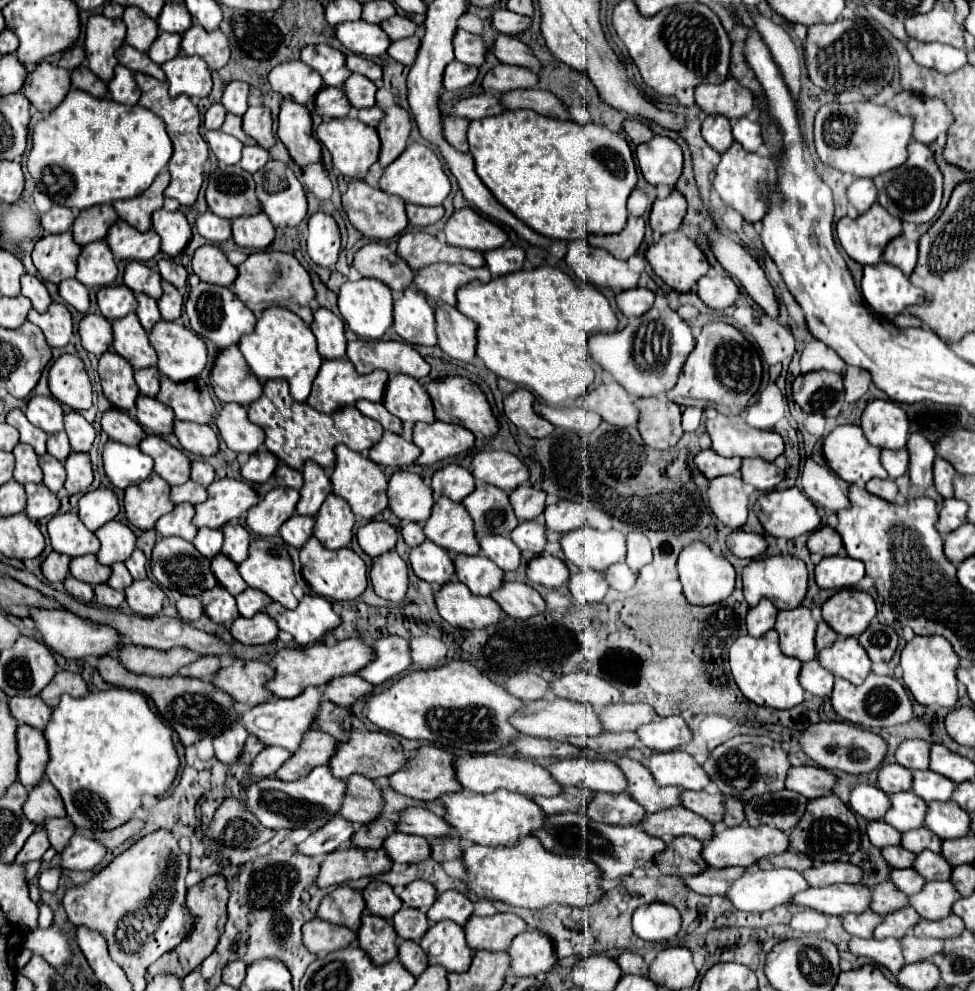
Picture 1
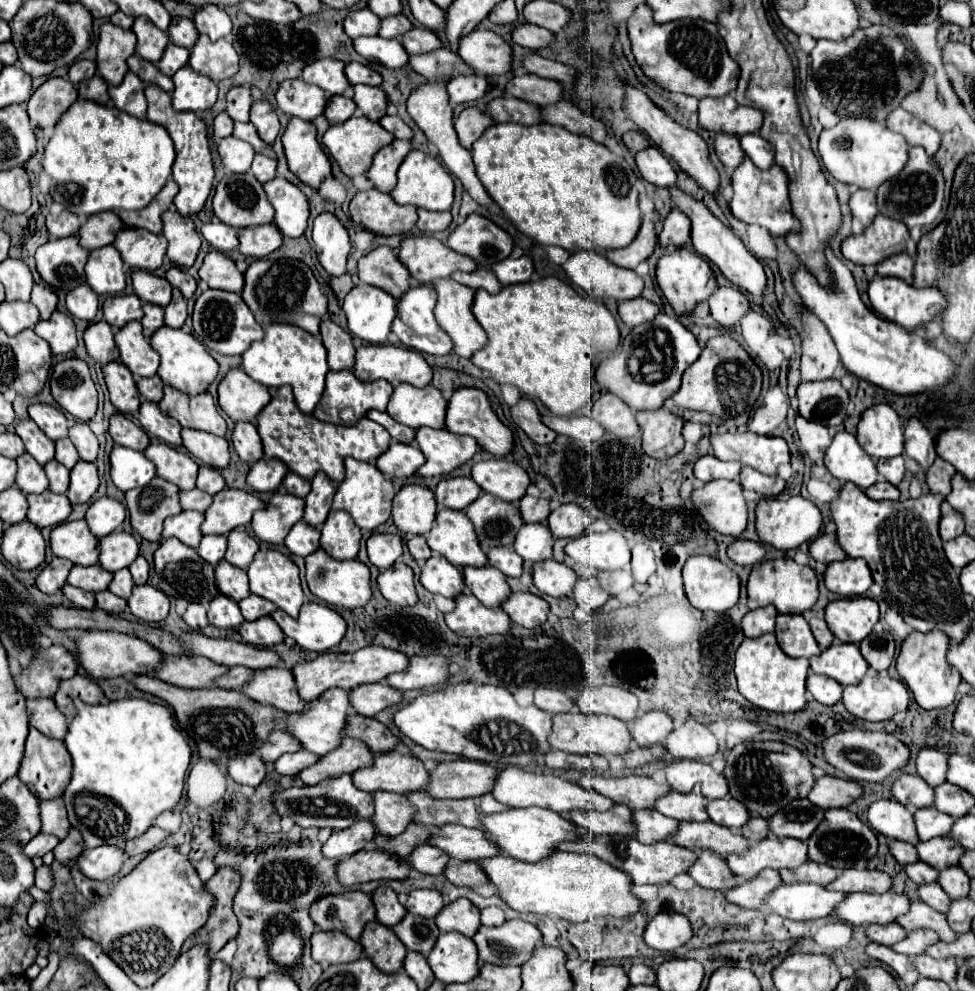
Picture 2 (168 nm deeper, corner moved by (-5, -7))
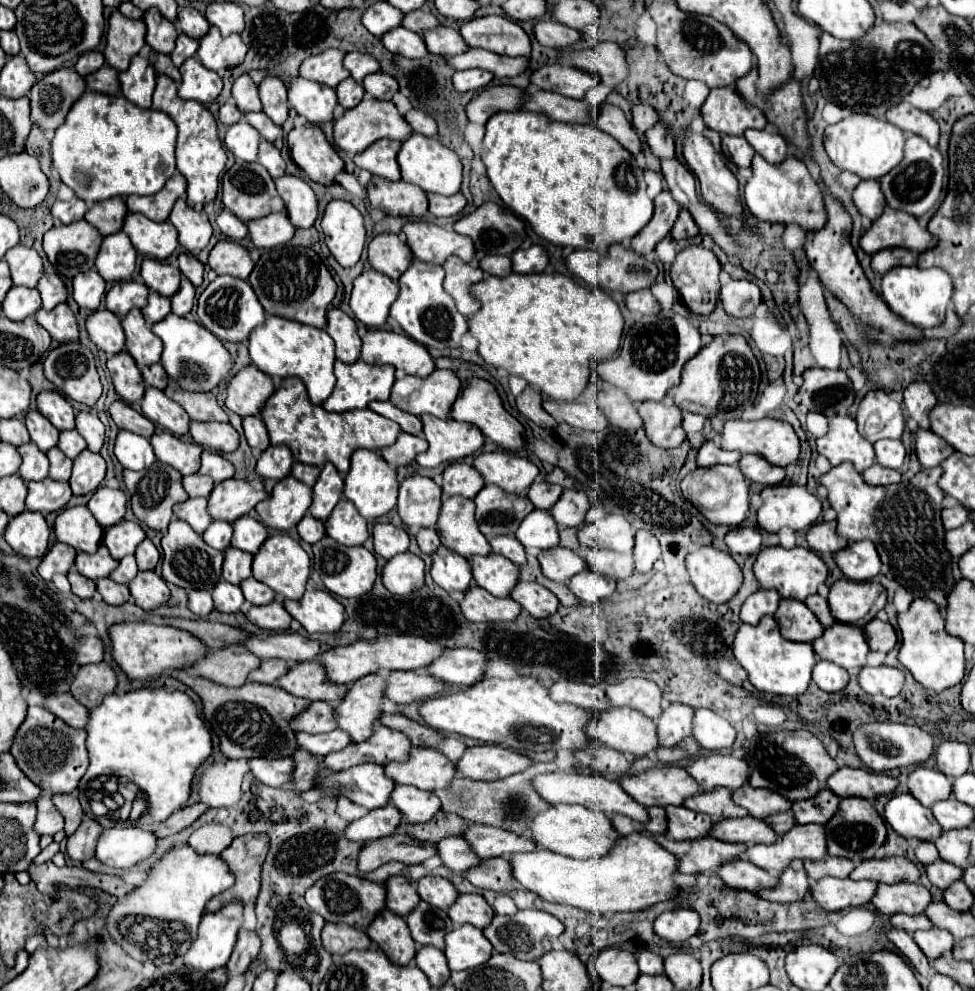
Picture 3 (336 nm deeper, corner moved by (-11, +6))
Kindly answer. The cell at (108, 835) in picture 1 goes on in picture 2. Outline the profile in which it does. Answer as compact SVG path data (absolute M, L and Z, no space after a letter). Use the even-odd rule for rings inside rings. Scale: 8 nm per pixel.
M151 826L149 832L145 832L143 836L139 836L137 840L129 840L125 844L125 852L129 856L135 856L135 854L149 854L157 844L161 844L161 840L165 840L169 836L169 832L157 828L157 826Z

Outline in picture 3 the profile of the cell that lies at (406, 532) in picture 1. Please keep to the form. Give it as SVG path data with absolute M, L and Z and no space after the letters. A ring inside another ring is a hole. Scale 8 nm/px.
M419 529L419 533L417 533L417 545L419 545L419 549L423 551L423 553L427 553L427 555L431 555L441 543L439 543L439 535L437 535L437 531L435 529Z

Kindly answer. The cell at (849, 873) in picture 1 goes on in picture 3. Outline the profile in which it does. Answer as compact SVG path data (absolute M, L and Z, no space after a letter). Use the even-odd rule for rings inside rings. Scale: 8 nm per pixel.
M885 857L885 859L865 859L849 875L851 879L869 879L877 883L899 883L917 881L919 869L905 857Z

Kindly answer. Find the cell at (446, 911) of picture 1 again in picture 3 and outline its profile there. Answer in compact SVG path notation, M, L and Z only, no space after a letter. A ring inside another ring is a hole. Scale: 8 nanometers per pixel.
M475 893L473 895L459 895L447 913L449 913L453 925L471 923L479 929L487 927L495 915L491 905L481 895L475 895Z

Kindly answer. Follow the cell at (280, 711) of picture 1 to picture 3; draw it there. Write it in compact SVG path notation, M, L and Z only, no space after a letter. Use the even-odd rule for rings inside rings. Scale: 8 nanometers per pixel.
M365 675L349 683L347 695L335 707L337 729L349 733L353 743L361 743L371 735L373 723L379 719L379 701L383 699L383 675Z

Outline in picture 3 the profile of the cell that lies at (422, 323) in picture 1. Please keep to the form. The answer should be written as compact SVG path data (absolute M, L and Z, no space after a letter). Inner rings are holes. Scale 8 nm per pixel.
M415 259L411 267L399 277L399 297L391 305L391 317L409 337L425 347L435 349L459 347L459 339L467 331L467 319L455 309L453 299L443 291L443 277L445 271L441 265Z

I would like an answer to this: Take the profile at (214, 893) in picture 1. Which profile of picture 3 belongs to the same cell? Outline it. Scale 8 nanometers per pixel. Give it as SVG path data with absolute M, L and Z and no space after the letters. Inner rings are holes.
M245 835L245 837L233 839L233 843L219 857L229 865L229 871L235 875L235 885L231 889L223 891L217 899L211 899L205 913L215 913L215 911L219 911L221 907L225 907L225 905L229 905L233 901L239 901L243 907L255 905L257 893L259 893L261 863L263 863L263 859L267 855L267 849L269 849L269 837L267 835Z

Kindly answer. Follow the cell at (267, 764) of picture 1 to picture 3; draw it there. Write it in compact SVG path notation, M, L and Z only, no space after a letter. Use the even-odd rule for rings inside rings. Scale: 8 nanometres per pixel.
M335 729L331 733L319 733L319 735L307 735L307 733L297 733L297 747L309 751L315 757L325 757L333 751L339 751L351 743L349 735L341 729Z

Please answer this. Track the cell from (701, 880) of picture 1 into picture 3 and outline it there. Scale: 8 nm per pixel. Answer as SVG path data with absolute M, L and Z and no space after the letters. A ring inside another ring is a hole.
M793 859L783 873L777 877L775 887L767 887L757 893L761 899L767 901L777 901L777 903L791 903L791 901L801 901L809 895L809 881L803 869L803 861Z

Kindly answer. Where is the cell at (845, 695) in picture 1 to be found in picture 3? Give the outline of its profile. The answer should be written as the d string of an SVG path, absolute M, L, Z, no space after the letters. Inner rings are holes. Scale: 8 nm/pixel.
M863 667L857 677L861 689L869 695L883 695L883 697L897 697L905 683L905 673L897 667Z

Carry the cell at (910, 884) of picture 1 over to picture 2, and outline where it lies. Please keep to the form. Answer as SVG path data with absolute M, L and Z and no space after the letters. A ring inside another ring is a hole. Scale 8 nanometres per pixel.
M933 882L933 884L921 884L919 886L919 896L925 904L929 904L933 910L945 914L949 910L949 904L951 904L951 898L943 892L943 888Z

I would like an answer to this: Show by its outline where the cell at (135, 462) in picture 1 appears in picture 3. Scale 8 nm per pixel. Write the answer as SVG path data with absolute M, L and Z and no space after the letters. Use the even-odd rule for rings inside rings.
M119 431L115 441L115 457L125 469L133 469L133 471L147 469L157 459L149 439L129 431Z

